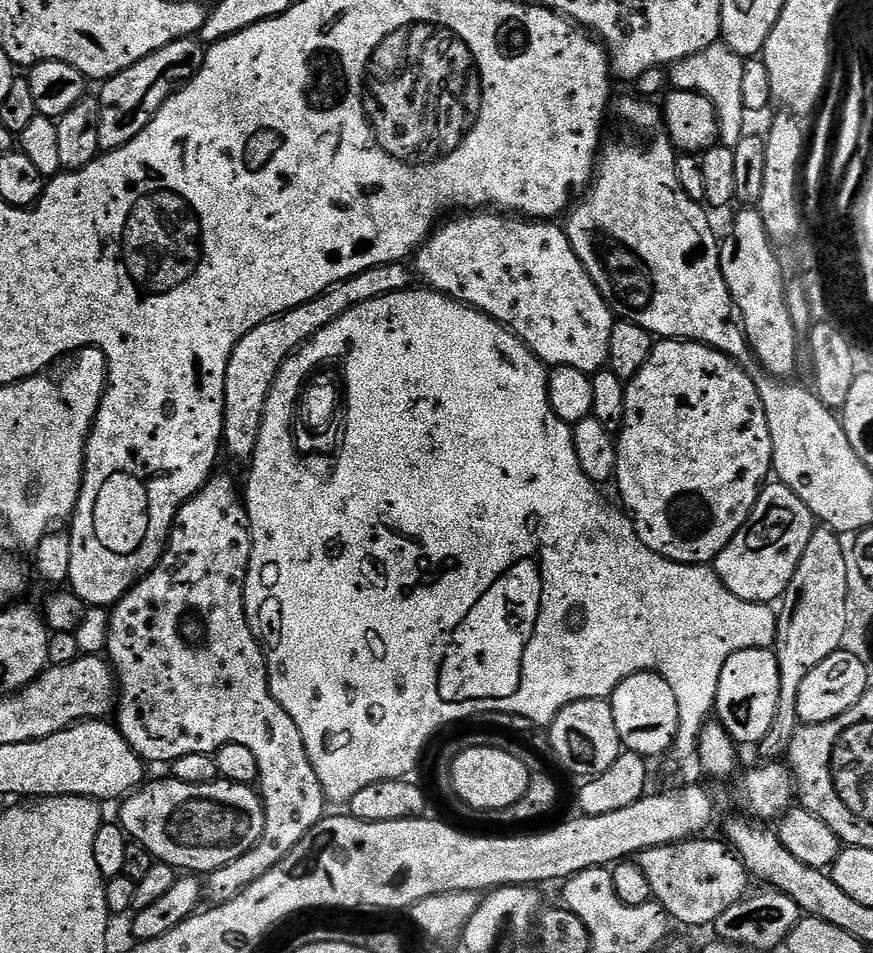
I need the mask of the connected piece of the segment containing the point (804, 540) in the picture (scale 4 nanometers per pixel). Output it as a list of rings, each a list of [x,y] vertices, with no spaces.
[[[779,482],[765,483],[748,521],[716,557],[716,573],[730,594],[746,602],[772,604],[779,601],[794,576],[813,529],[813,514],[794,490]]]

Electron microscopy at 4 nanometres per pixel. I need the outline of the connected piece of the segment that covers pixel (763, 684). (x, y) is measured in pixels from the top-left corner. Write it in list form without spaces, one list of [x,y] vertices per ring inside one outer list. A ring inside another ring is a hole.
[[[751,648],[738,650],[726,658],[726,666],[722,666],[722,678],[718,678],[718,694],[716,695],[715,719],[732,735],[737,745],[756,746],[764,739],[770,726],[774,723],[774,714],[779,696],[778,658],[772,648]]]

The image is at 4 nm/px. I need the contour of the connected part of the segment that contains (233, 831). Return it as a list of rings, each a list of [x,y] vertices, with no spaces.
[[[171,778],[156,780],[137,788],[120,806],[118,823],[125,833],[142,845],[153,861],[188,874],[211,874],[226,862],[242,858],[262,838],[264,829],[264,801],[259,791],[229,780],[202,786]]]

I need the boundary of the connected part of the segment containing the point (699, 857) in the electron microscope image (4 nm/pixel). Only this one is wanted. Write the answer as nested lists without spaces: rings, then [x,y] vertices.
[[[693,838],[678,844],[648,848],[636,863],[650,884],[653,899],[667,910],[668,916],[684,926],[713,925],[749,893],[750,874],[727,843],[708,838]]]

